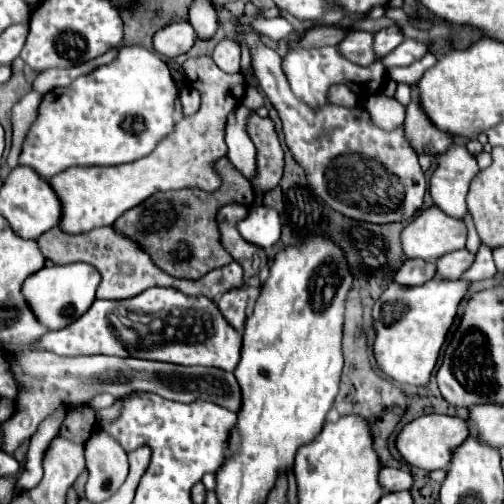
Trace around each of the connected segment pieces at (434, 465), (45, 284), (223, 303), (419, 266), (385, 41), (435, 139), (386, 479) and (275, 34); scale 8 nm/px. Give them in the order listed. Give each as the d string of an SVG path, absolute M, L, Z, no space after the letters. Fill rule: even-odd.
M422 415L410 423L404 425L404 429L396 437L396 449L400 455L406 459L406 463L424 469L424 471L434 471L434 469L446 469L450 463L450 451L458 447L466 437L468 437L468 425L466 421L458 417L448 417L448 415Z
M70 263L62 267L52 265L28 275L28 279L22 285L22 293L36 321L40 321L40 325L44 325L48 331L58 331L68 327L72 321L76 321L88 311L88 307L96 299L94 295L98 283L100 283L100 273L88 263Z
M242 287L224 293L224 295L216 301L216 305L218 305L220 313L224 315L224 319L226 319L238 333L242 333L242 329L244 329L246 303L248 303L248 295L246 295L246 291L244 291Z
M410 259L406 261L394 275L394 283L404 285L404 287L414 287L414 285L424 285L436 275L436 265L420 259Z
M392 25L392 27L386 27L382 31L378 31L374 35L374 53L378 59L382 59L384 55L388 55L392 49L396 49L400 43L404 41L404 35L400 31L398 25Z
M416 97L410 101L406 109L406 121L404 121L404 137L412 145L416 153L426 153L430 157L436 157L444 153L452 145L452 137L448 133L438 131L422 113ZM446 141L446 147L444 147Z
M382 467L378 481L384 489L384 493L394 493L394 491L404 491L410 489L412 485L412 475L408 471L402 469L394 469L394 467Z
M252 1L246 3L246 9L244 9L246 15L252 17L252 27L262 33L262 35L268 35L270 39L284 39L292 33L292 25L284 19L284 17L274 17L274 19L266 19L262 13L260 13L260 7L256 7Z

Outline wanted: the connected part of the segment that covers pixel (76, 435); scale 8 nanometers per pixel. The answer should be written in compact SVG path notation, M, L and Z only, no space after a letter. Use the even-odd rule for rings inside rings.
M92 407L76 408L75 412L67 412L67 424L61 426L60 436L70 439L78 445L84 445L93 431L95 423L95 410Z

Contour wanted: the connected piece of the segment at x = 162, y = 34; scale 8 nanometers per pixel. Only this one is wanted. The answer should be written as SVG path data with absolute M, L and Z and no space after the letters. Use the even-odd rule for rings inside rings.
M186 21L172 23L154 33L154 49L164 57L174 59L174 57L186 53L192 47L194 39L196 39L196 33L190 23L186 23Z

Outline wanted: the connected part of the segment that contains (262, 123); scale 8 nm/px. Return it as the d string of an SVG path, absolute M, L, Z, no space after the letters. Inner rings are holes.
M250 113L248 117L248 133L252 143L256 145L256 177L252 177L254 191L268 193L272 187L280 183L282 167L284 167L284 153L274 131L274 123L266 117L258 117Z

